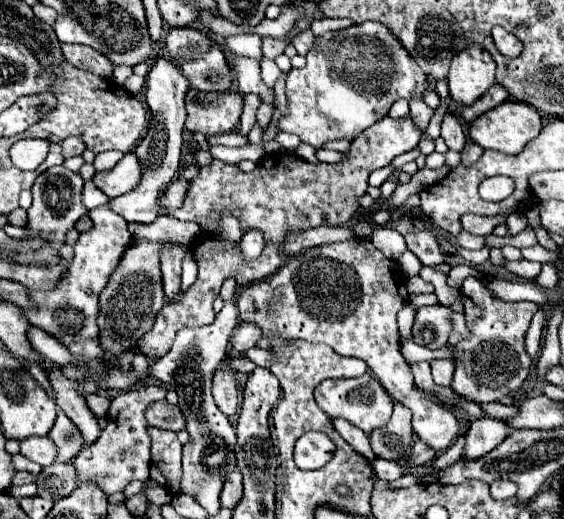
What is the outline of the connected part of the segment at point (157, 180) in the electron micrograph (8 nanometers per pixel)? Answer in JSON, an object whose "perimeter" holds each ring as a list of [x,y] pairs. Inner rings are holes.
{"perimeter":[[[158,55],[154,67],[150,69],[146,77],[146,103],[152,111],[152,121],[148,135],[140,141],[136,147],[136,157],[142,167],[142,181],[138,187],[128,191],[126,195],[118,199],[110,199],[110,209],[114,213],[122,215],[126,221],[134,223],[152,223],[158,217],[160,205],[158,197],[164,193],[166,185],[176,177],[178,167],[180,167],[180,151],[182,151],[182,129],[184,129],[184,119],[186,119],[186,109],[184,109],[184,95],[190,89],[188,81],[176,69],[164,55]]]}

